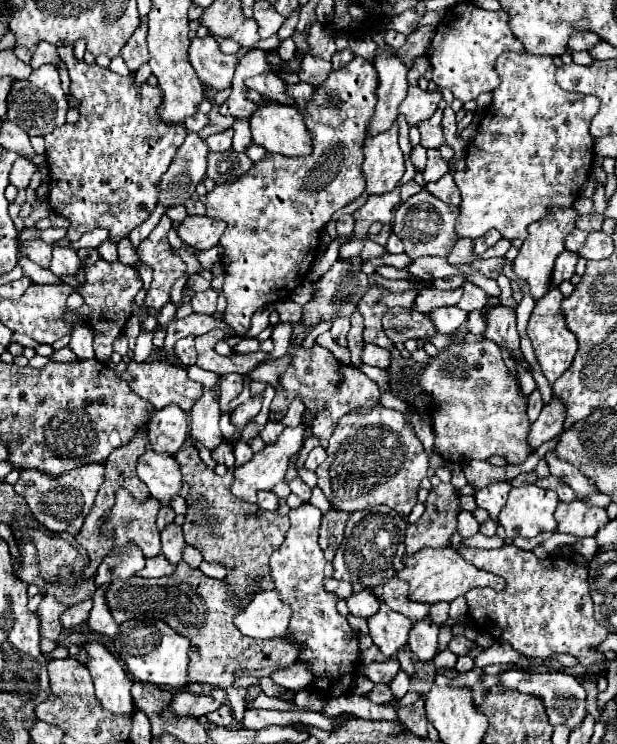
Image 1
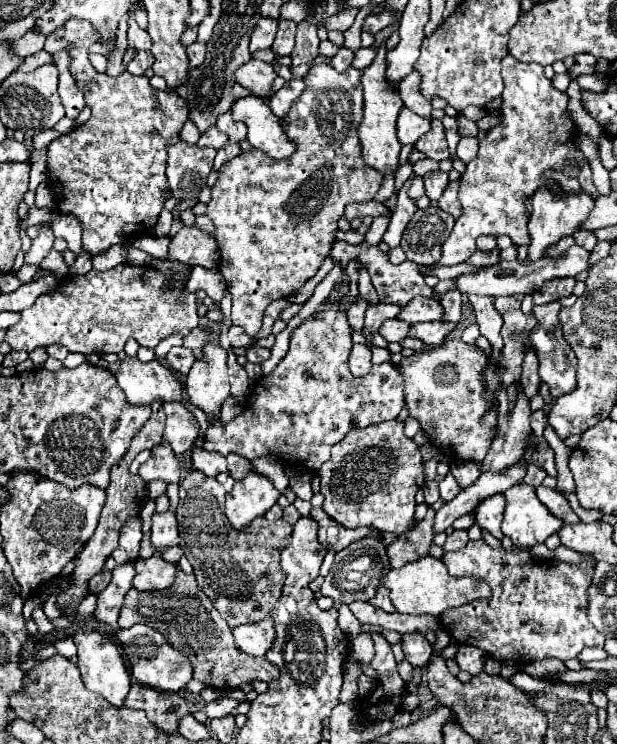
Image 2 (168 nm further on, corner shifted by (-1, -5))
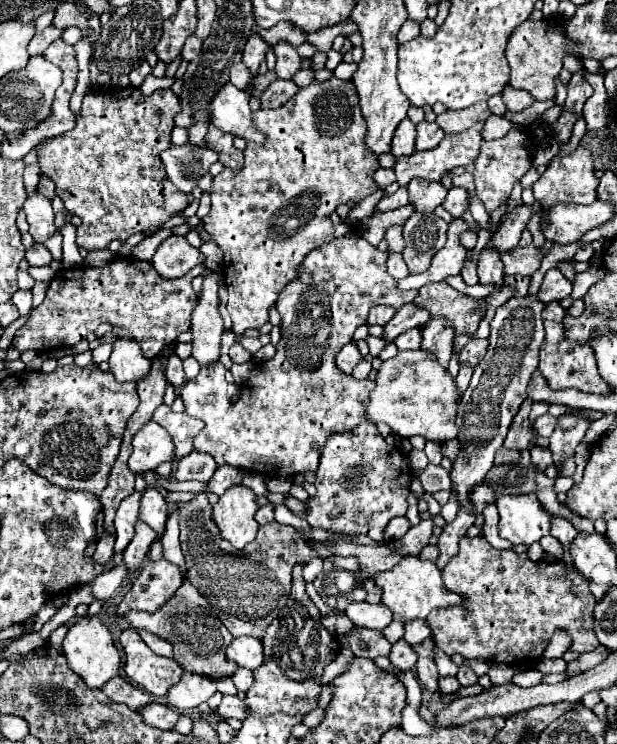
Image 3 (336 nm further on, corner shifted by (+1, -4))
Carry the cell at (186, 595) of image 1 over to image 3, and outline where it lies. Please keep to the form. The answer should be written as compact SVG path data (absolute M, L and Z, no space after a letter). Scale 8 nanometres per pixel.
M188 582L178 588L174 598L166 602L158 612L154 614L142 614L142 612L128 612L124 616L132 626L146 628L158 638L170 642L174 646L174 656L182 664L184 670L202 674L208 678L224 678L230 676L236 670L236 664L228 662L226 648L232 642L232 636L228 628L218 620L218 616L210 610L208 600Z

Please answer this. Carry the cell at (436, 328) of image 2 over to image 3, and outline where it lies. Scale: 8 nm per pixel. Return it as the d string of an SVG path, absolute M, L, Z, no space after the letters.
M414 328L410 332L404 332L404 334L400 334L394 340L394 344L396 344L398 350L418 350L420 342L422 342L422 334L420 334L418 328Z

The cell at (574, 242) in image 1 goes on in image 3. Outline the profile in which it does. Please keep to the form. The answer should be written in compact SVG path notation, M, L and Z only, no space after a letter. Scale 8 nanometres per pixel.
M546 242L544 250L534 248L532 244L528 246L516 246L514 250L502 254L502 264L504 264L504 274L522 274L522 276L530 276L540 268L540 260L542 256L552 248L554 242Z

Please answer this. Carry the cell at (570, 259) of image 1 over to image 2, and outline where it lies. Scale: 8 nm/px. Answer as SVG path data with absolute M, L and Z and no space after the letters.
M574 277L552 279L552 281L544 283L544 287L540 287L538 291L532 293L532 301L534 301L534 305L544 305L544 303L550 303L550 301L558 301L562 297L572 295L574 285L576 285Z

